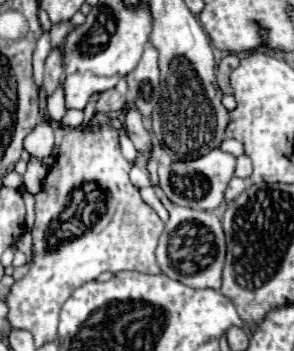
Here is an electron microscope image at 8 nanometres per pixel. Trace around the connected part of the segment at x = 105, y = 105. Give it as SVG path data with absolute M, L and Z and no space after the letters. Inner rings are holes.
M122 78L112 90L106 90L102 96L100 96L100 100L98 100L98 104L96 104L96 108L100 110L100 112L106 112L106 114L110 114L110 112L114 112L114 110L120 110L122 106L124 106L124 102L126 102L126 80Z

